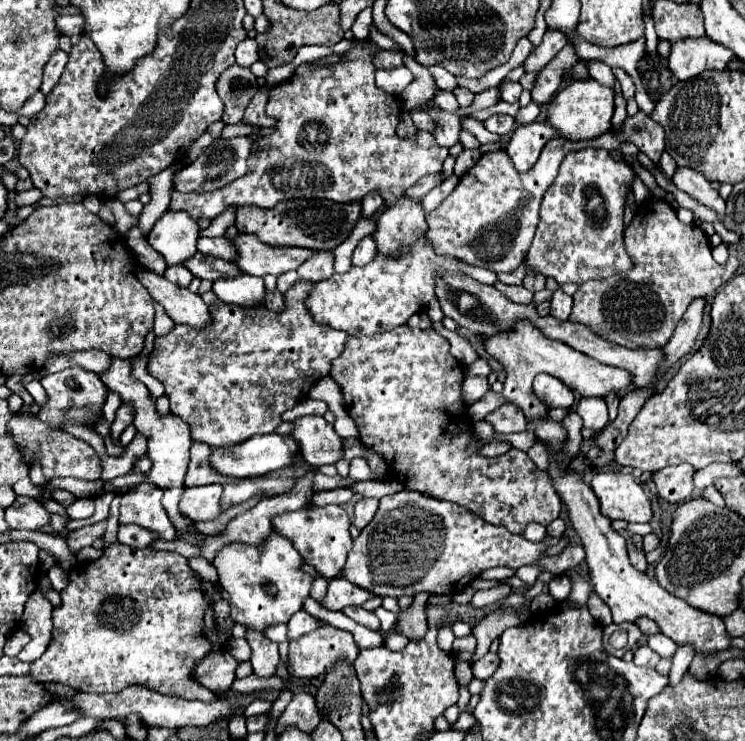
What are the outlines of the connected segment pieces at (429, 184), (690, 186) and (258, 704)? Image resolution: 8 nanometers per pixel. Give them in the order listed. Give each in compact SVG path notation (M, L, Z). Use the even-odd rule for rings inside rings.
M432 173L432 175L426 175L426 177L422 177L414 187L410 187L408 191L406 191L406 195L410 195L410 197L418 197L418 199L422 199L430 189L434 189L436 185L440 185L444 181L444 175L442 173Z
M678 167L678 171L674 173L672 181L674 181L674 185L676 185L680 191L688 193L692 199L696 199L696 201L702 203L704 207L712 209L712 211L720 217L720 221L724 221L724 215L726 215L726 211L724 211L724 207L726 207L724 199L718 195L716 189L710 187L710 183L708 183L698 171Z
M253 701L246 709L245 715L246 717L251 717L255 715L261 715L270 710L272 707L272 703L268 701Z

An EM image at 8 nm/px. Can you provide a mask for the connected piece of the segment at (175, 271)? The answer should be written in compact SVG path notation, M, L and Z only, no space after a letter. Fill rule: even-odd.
M174 265L174 267L168 267L168 269L166 269L164 277L166 277L168 281L180 285L180 287L188 287L188 283L192 281L194 275L192 275L184 265Z

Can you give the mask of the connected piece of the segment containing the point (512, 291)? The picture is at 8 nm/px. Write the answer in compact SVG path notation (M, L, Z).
M496 281L494 287L496 287L502 295L506 295L510 301L514 301L514 303L522 303L522 305L530 303L530 301L532 301L532 295L534 295L534 293L528 291L524 285L504 285L504 283Z

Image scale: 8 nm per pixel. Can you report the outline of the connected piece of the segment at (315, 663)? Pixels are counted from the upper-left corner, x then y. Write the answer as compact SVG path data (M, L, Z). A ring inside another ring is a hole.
M324 625L308 635L302 635L294 641L290 641L290 675L296 677L318 677L330 673L338 661L344 661L352 665L360 653L360 647L356 645L352 633L344 629L336 629L330 625Z

